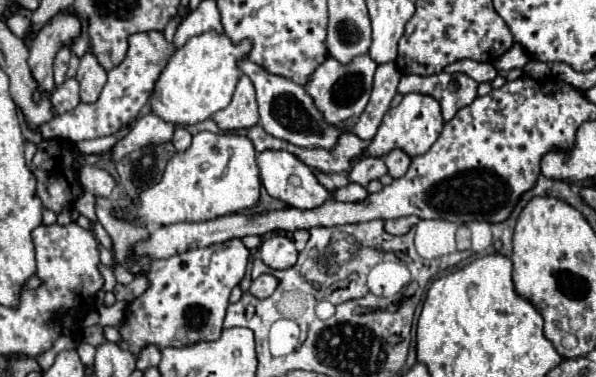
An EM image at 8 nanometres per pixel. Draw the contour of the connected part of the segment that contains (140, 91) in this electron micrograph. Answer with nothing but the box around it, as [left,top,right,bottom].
[40,31,176,143]

